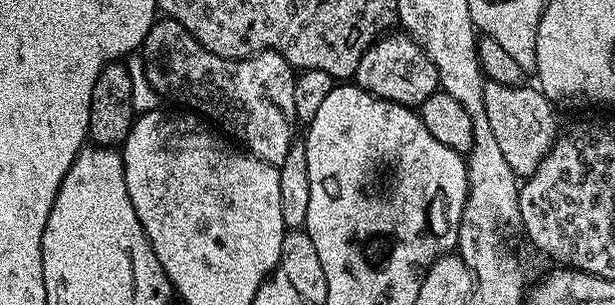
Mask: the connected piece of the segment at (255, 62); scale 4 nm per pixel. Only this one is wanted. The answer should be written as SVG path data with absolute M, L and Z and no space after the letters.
M159 18L143 40L141 55L142 79L147 79L149 87L157 90L157 94L164 101L172 100L175 104L184 104L185 107L208 116L213 123L220 124L215 126L222 129L228 137L238 141L246 151L252 152L257 158L276 166L285 162L285 154L289 154L296 139L297 121L293 106L293 90L297 72L280 52L257 52L243 60L226 60L207 50L185 26L181 26L175 20Z

